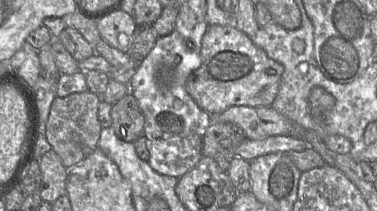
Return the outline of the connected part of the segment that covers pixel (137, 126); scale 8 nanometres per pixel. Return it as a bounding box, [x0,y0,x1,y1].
[111,92,145,142]

